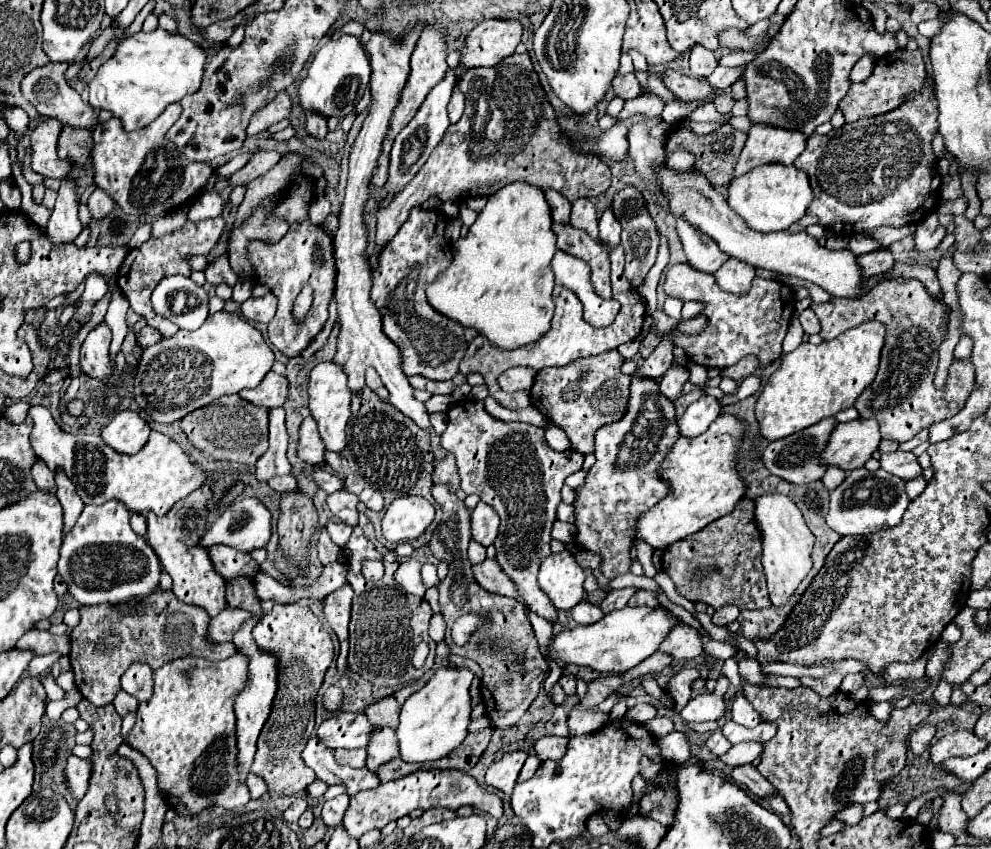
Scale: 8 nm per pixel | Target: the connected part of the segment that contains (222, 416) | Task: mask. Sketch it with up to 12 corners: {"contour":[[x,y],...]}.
{"contour":[[221,396],[181,420],[193,446],[245,466],[267,452],[267,408]]}

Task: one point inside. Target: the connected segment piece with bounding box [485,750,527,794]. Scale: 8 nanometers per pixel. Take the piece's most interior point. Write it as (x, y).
(502, 774)

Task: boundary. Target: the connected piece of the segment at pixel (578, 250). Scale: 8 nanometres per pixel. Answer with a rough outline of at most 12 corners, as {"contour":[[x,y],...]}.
{"contour":[[553,224],[557,248],[591,266],[601,298],[611,298],[609,254],[585,230]]}

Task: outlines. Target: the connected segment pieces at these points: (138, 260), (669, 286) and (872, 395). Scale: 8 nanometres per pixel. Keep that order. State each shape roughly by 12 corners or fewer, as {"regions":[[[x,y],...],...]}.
{"regions":[[[225,220],[187,222],[131,250],[117,274],[131,308],[163,338],[179,326],[153,312],[151,292],[167,276],[191,274]],[[687,262],[663,292],[705,304],[707,328],[675,332],[691,362],[759,368],[781,360],[793,292],[755,278],[747,294],[721,290]],[[915,278],[811,304],[823,340],[875,320],[887,336],[855,400],[885,440],[953,418],[970,360],[935,388],[947,306]]]}

